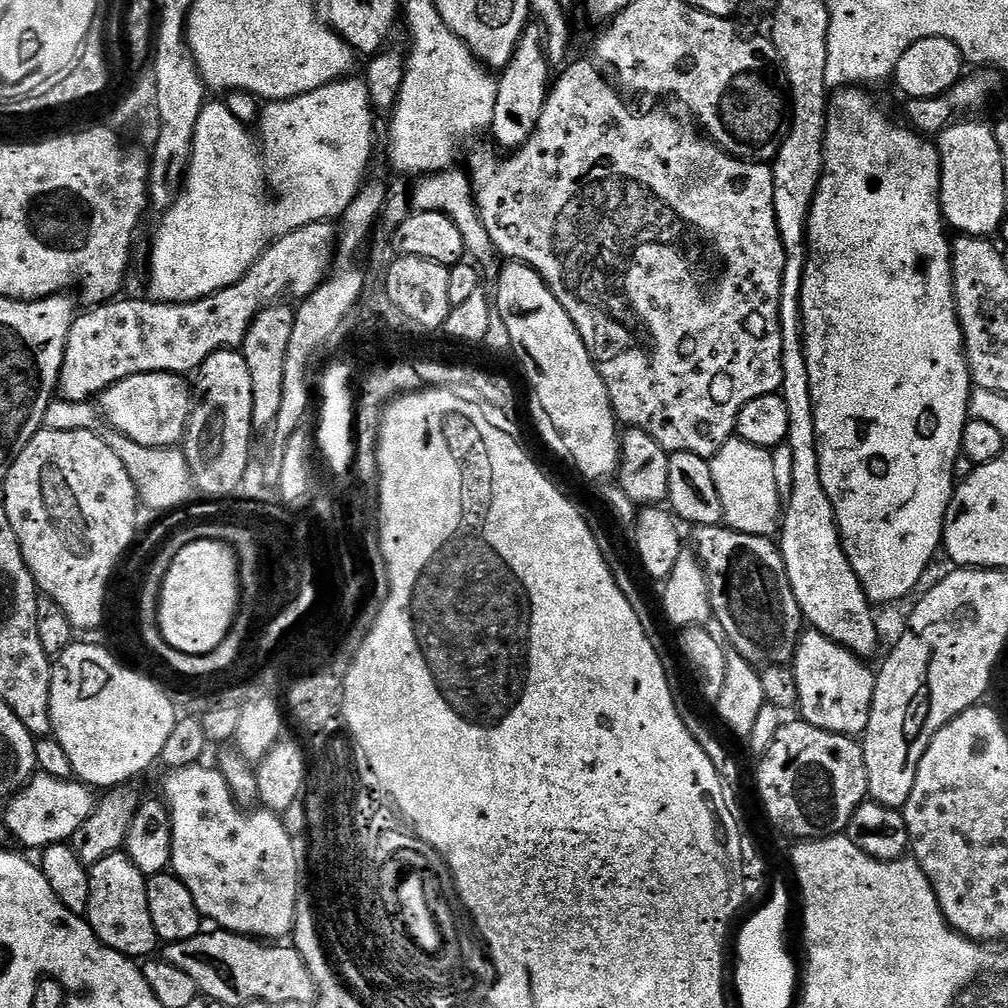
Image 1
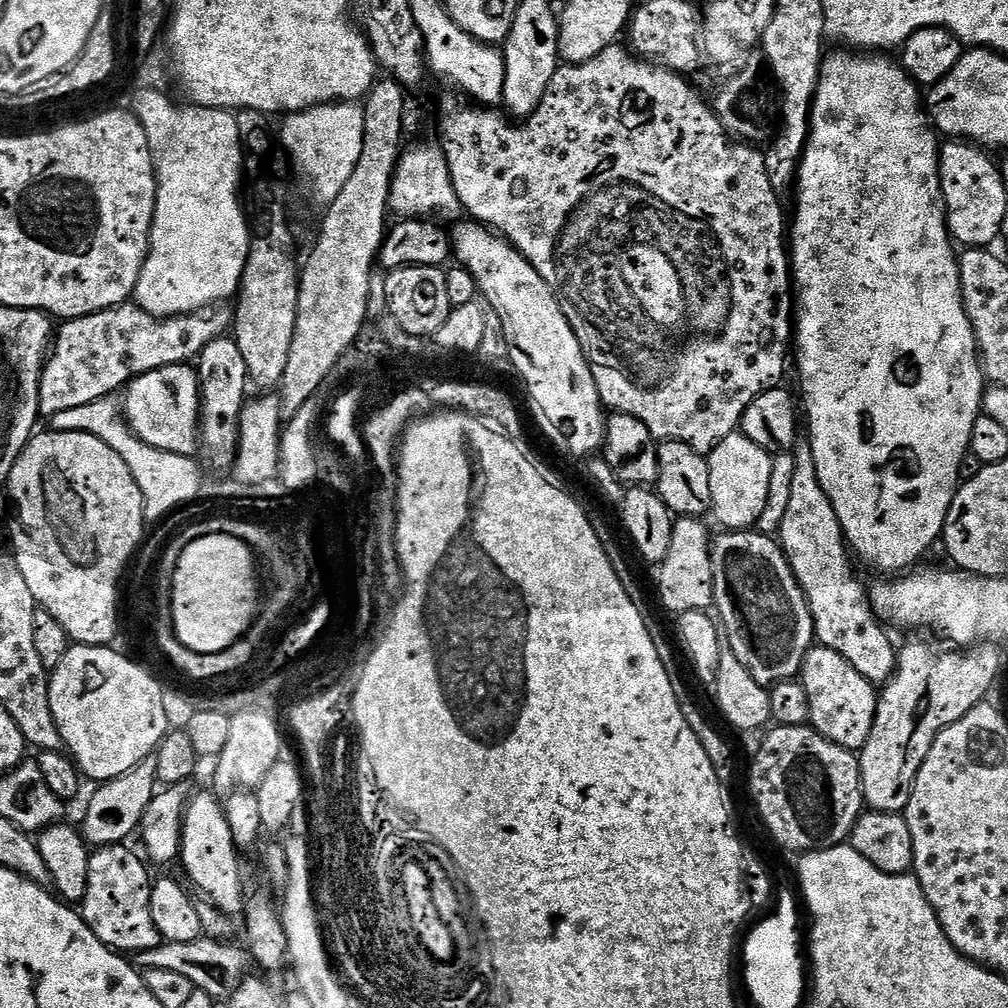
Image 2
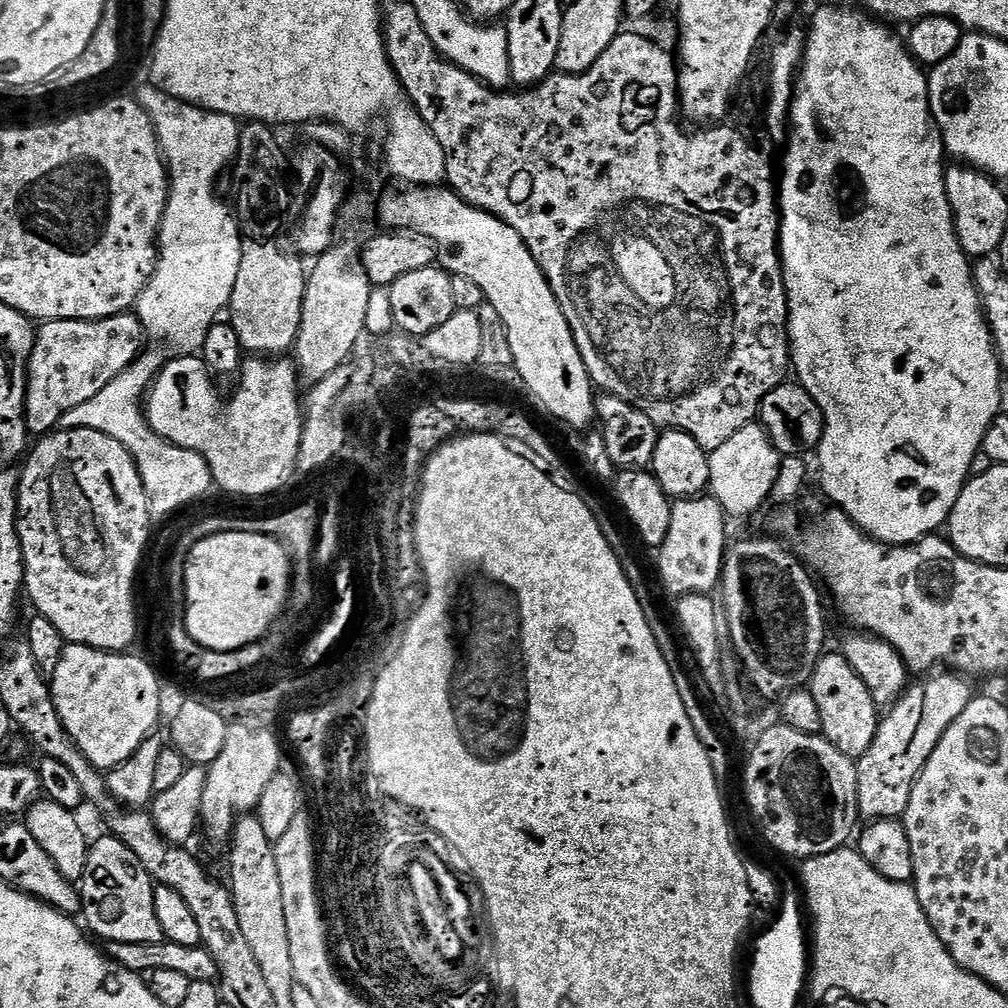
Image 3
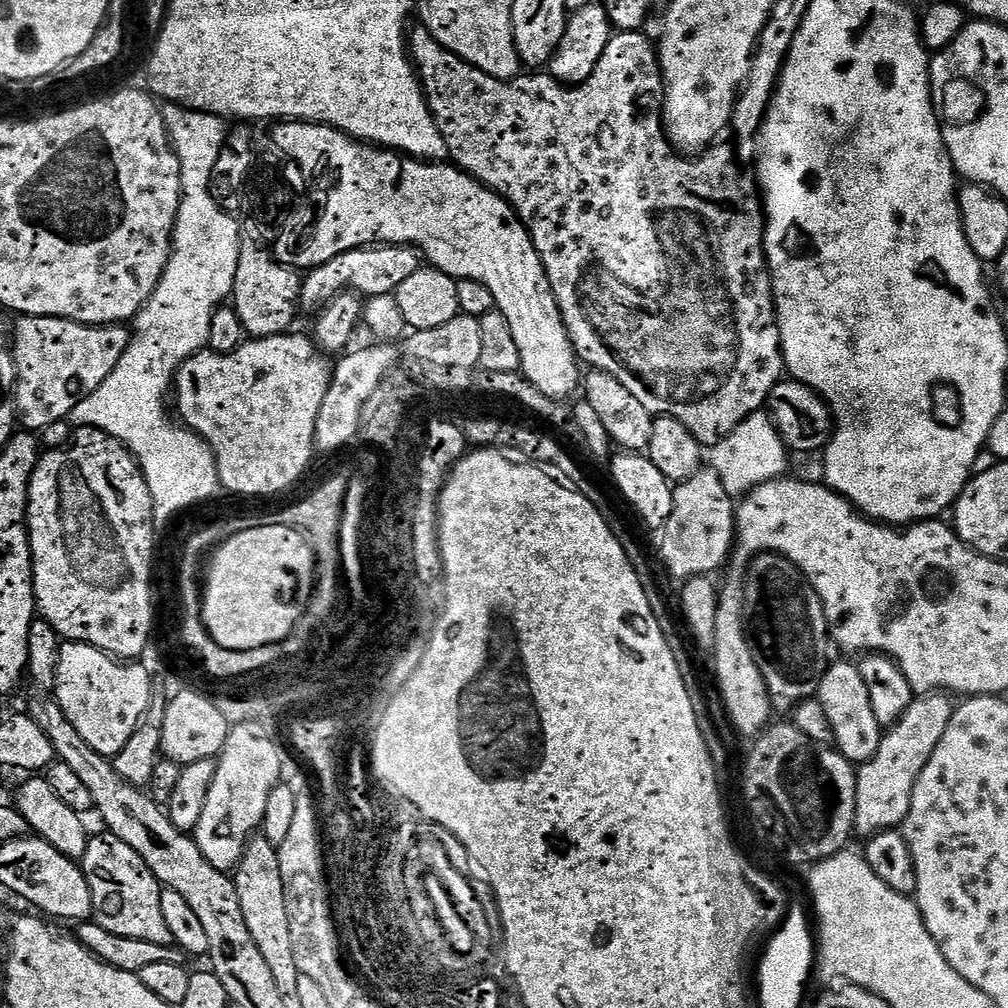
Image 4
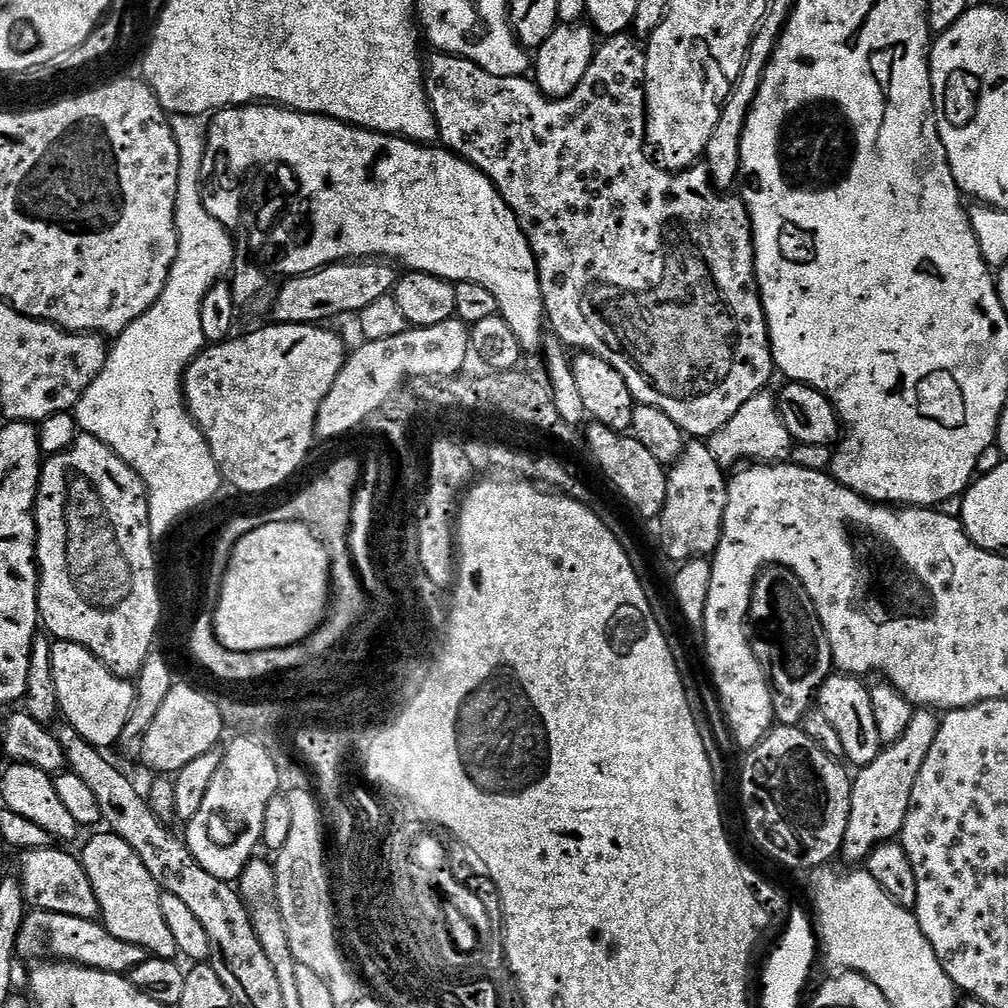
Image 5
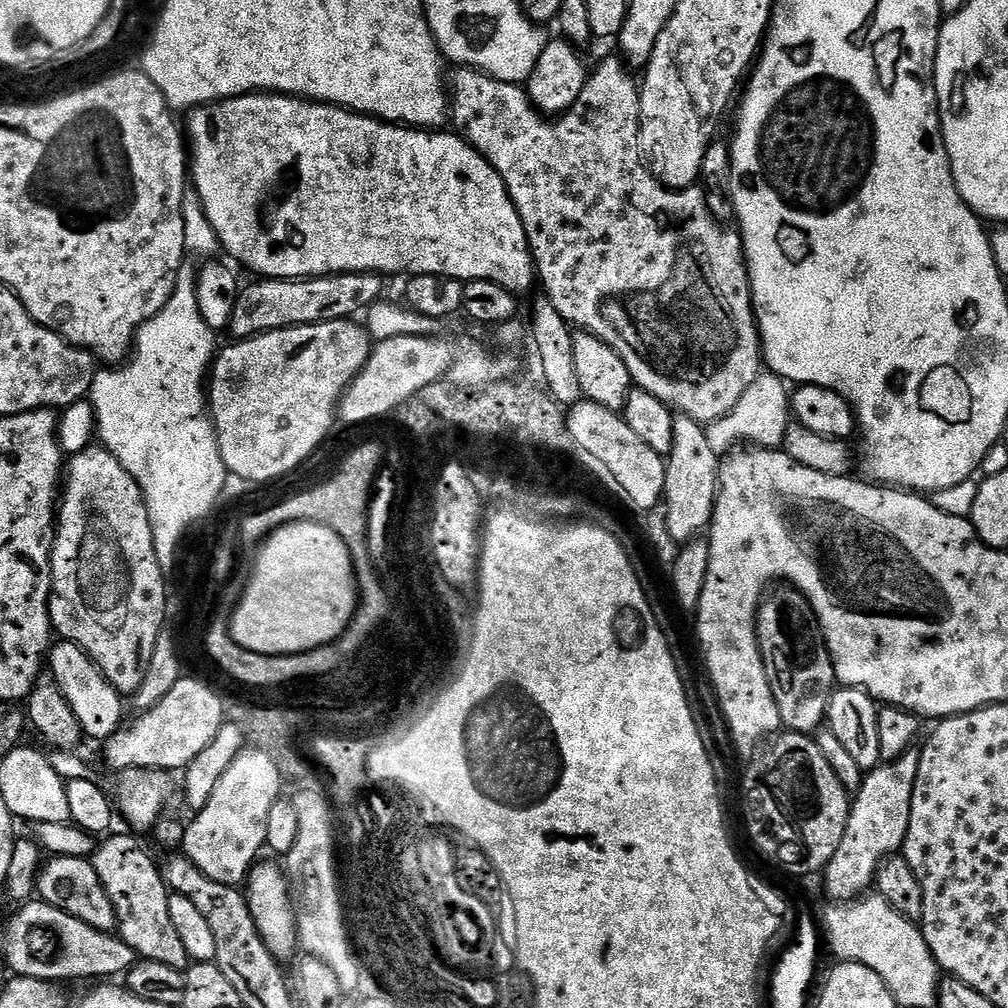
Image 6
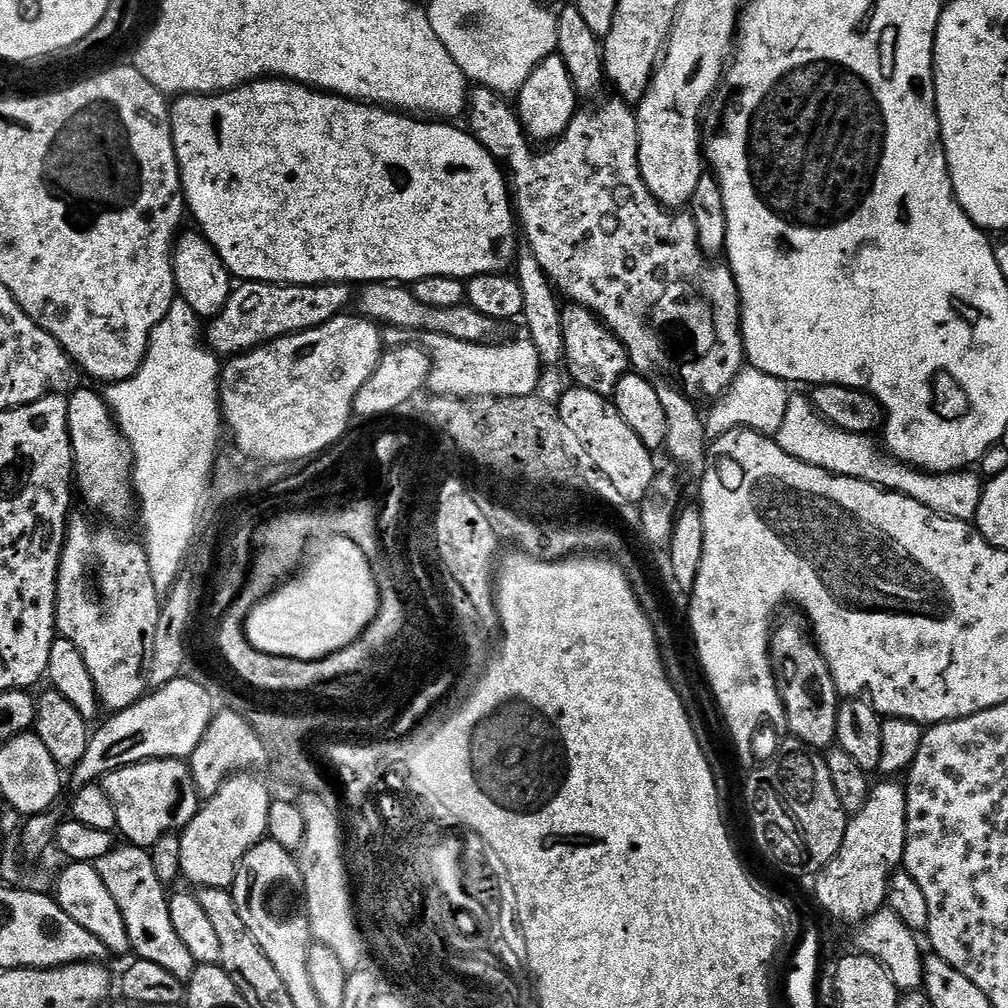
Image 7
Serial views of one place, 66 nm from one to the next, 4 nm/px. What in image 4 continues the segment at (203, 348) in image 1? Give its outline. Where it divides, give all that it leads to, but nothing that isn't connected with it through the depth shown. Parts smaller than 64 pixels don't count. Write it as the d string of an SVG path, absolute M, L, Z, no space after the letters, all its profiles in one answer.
M21 315L15 320L10 336L16 370L14 407L19 423L40 434L52 424L67 421L74 406L106 382L126 350L130 332L123 323L79 324L66 318Z

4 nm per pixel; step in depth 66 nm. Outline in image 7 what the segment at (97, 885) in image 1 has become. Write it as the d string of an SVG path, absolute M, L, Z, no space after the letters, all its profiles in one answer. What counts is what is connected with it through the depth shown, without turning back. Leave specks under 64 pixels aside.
M120 846L96 861L95 866L102 882L106 882L106 890L110 890L114 902L118 902L118 910L122 910L122 922L126 922L132 952L139 959L155 962L157 966L162 966L162 970L170 970L174 978L187 982L194 974L197 962L174 930L168 905L170 896L164 893L167 892L166 886L158 874L154 874L151 851L135 846Z

